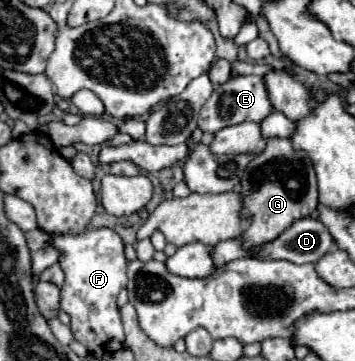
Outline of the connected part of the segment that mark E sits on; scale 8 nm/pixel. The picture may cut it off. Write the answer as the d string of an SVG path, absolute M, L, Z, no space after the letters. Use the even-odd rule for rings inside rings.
M237 75L233 79L229 79L227 83L219 85L213 95L209 97L209 101L203 105L201 115L199 115L199 129L201 131L209 131L209 133L217 133L225 127L243 123L243 121L263 121L267 115L271 115L275 109L269 101L269 93L267 93L267 85L263 81L261 75Z

